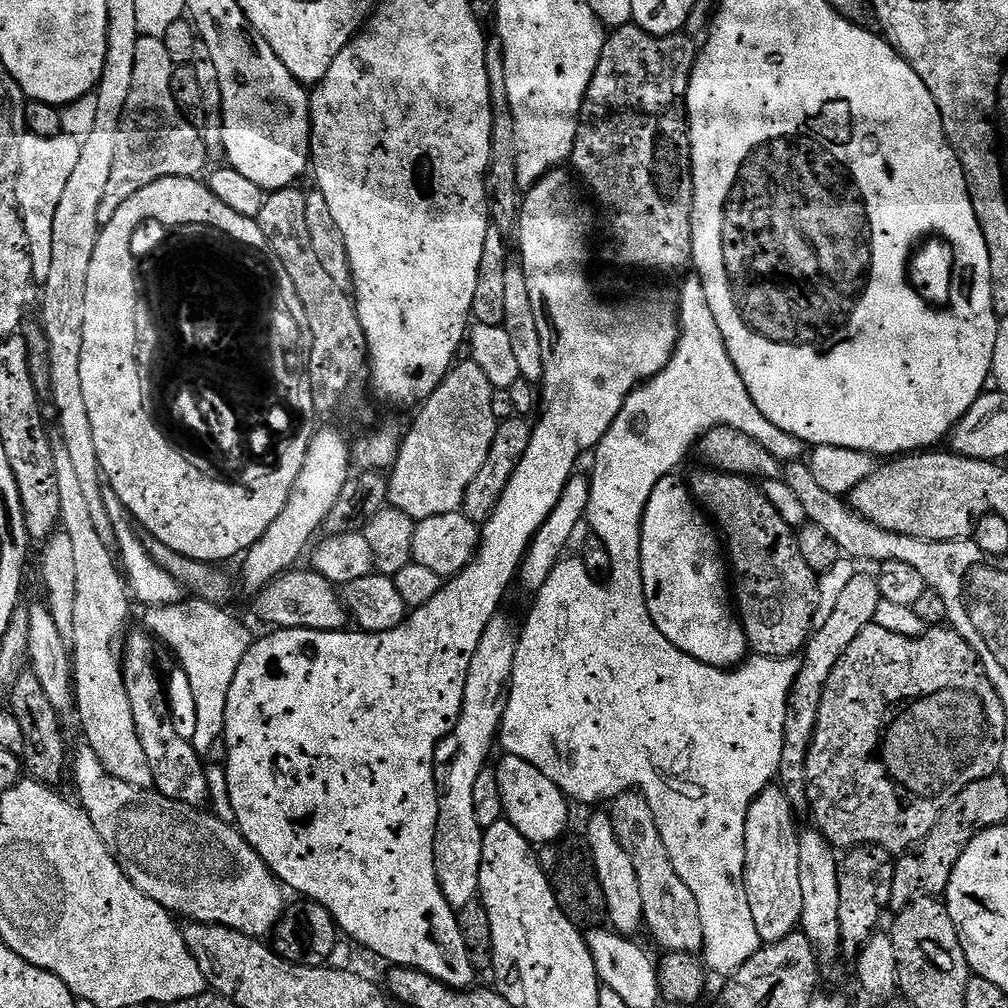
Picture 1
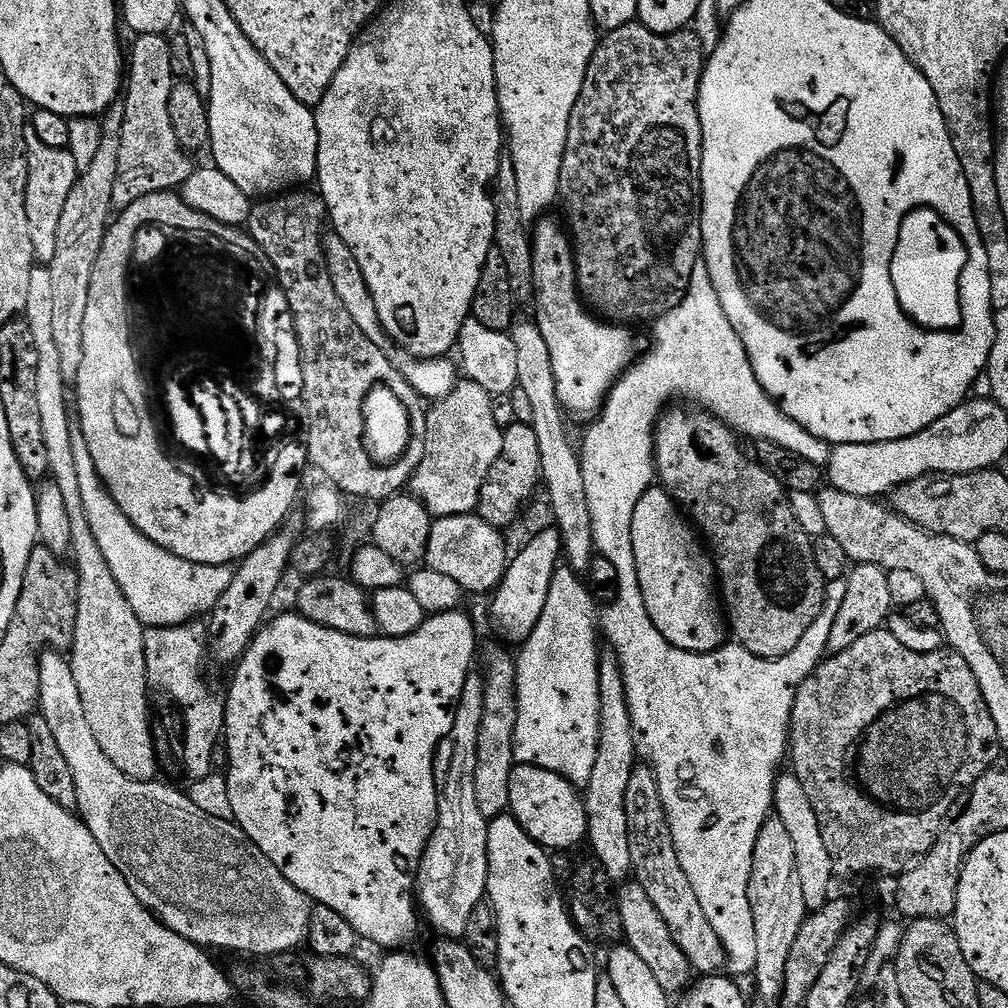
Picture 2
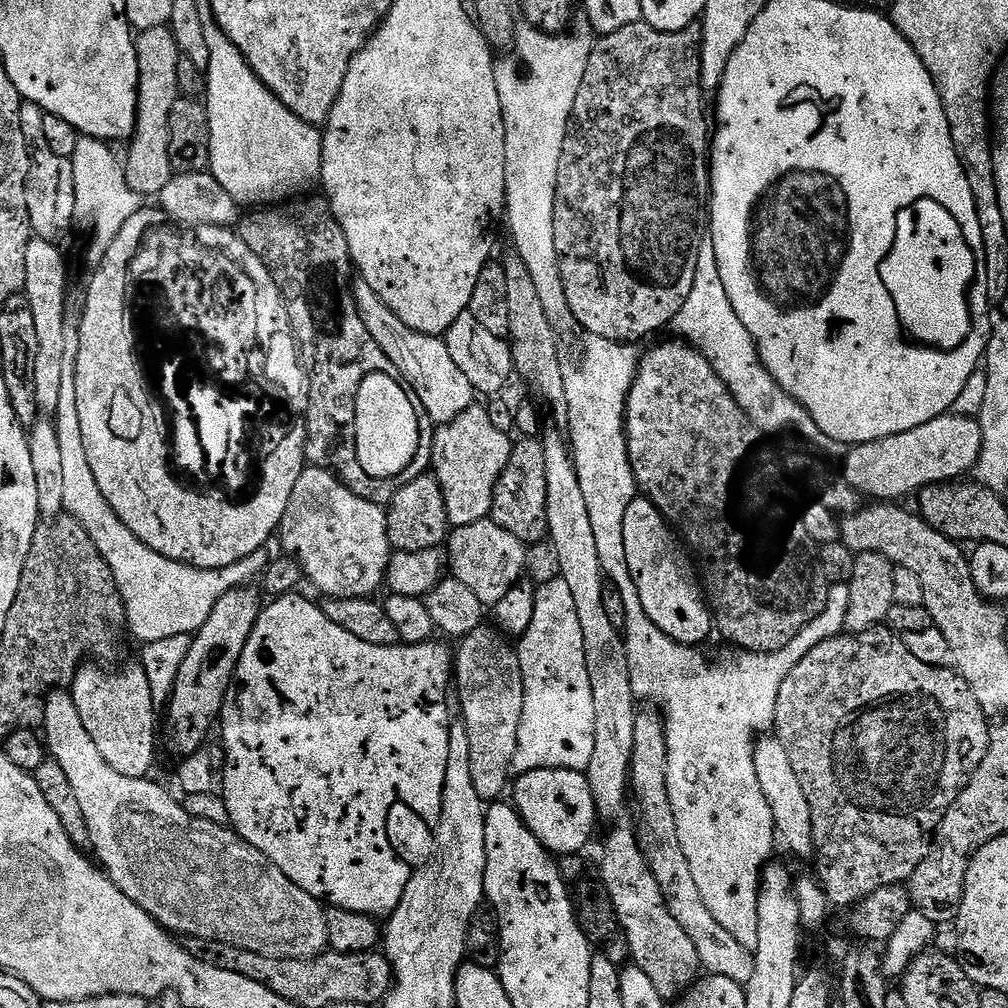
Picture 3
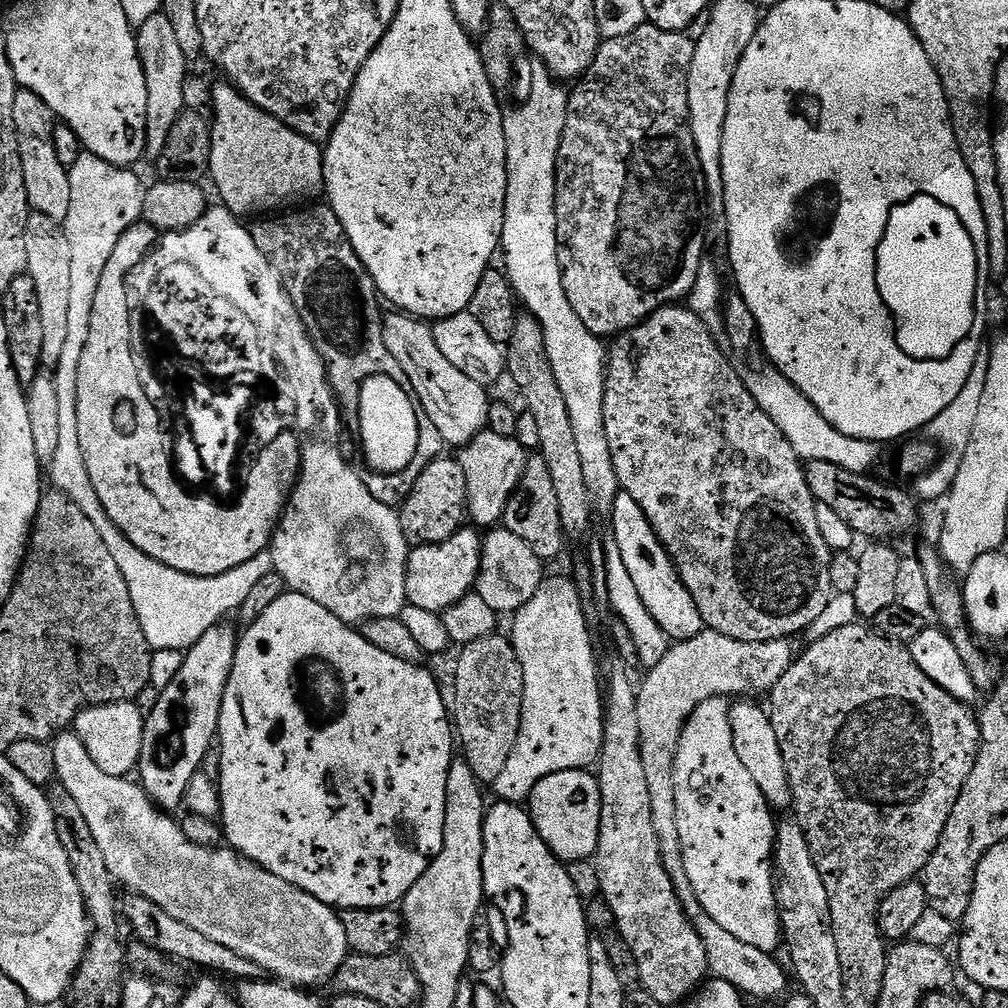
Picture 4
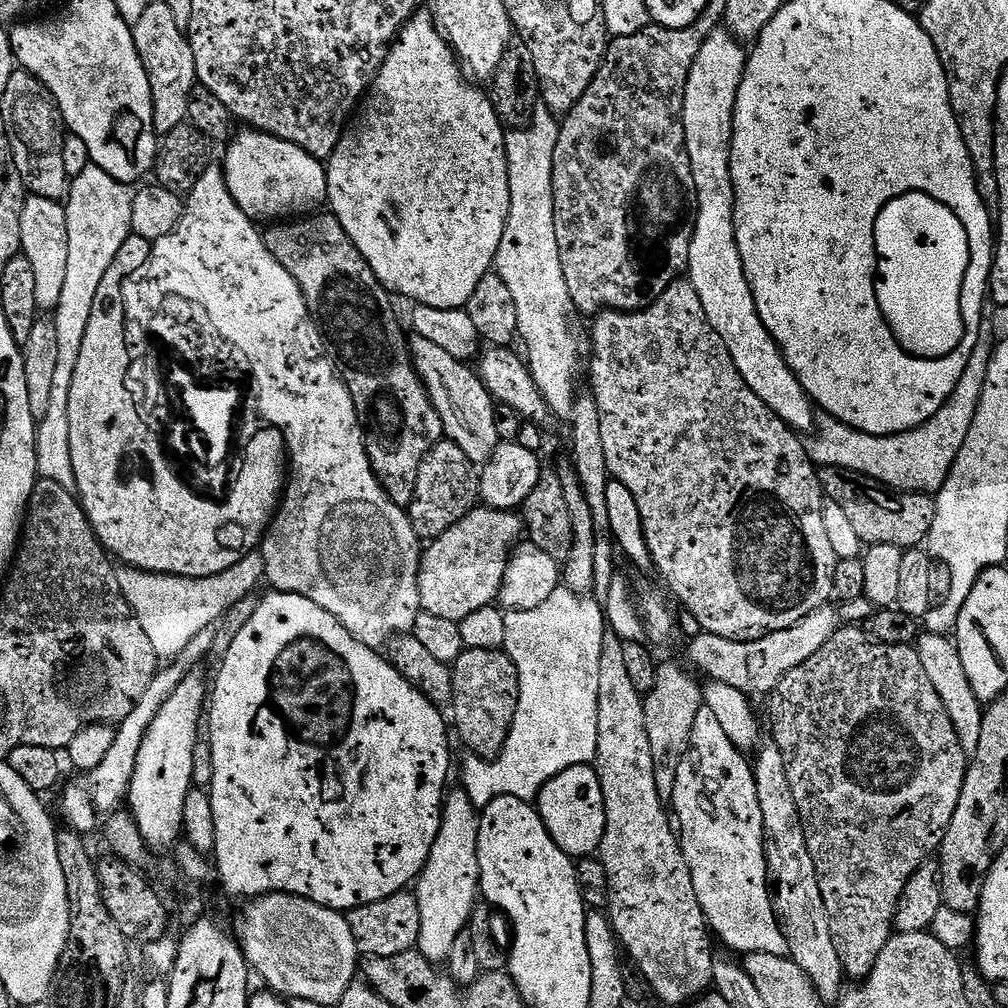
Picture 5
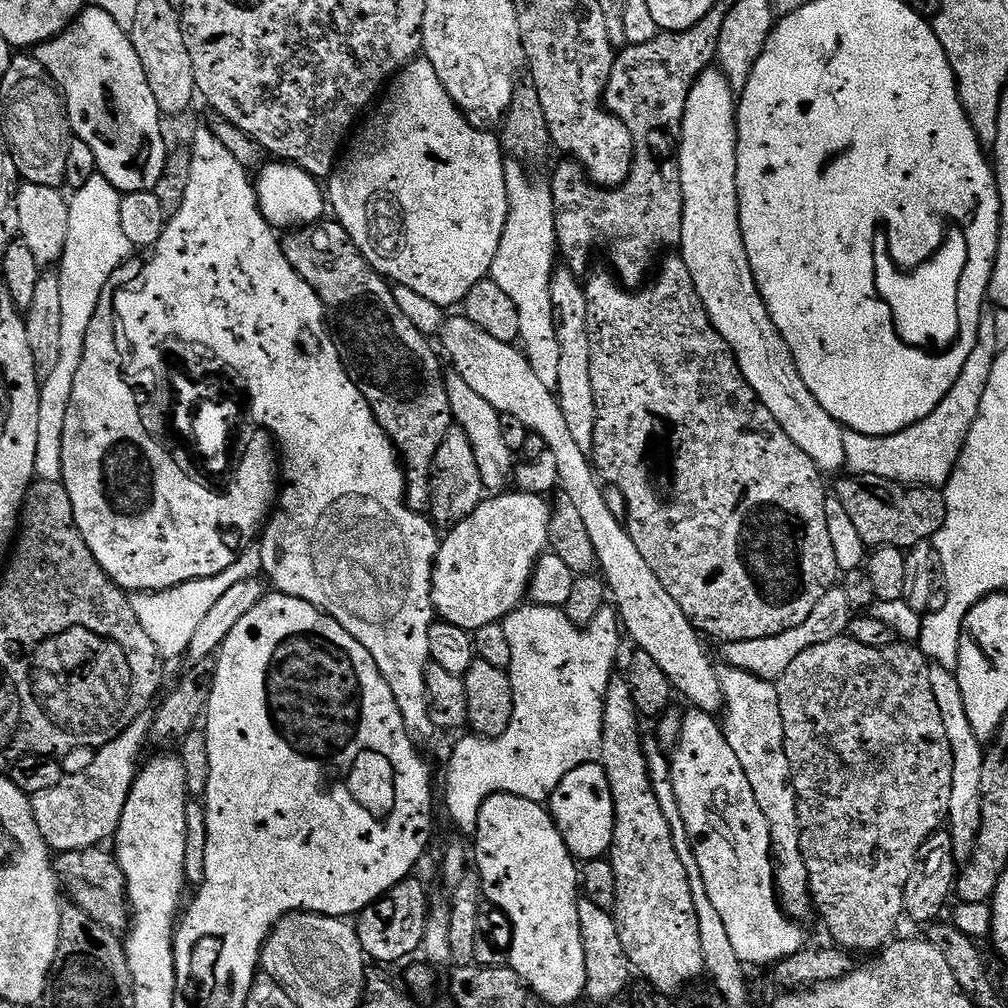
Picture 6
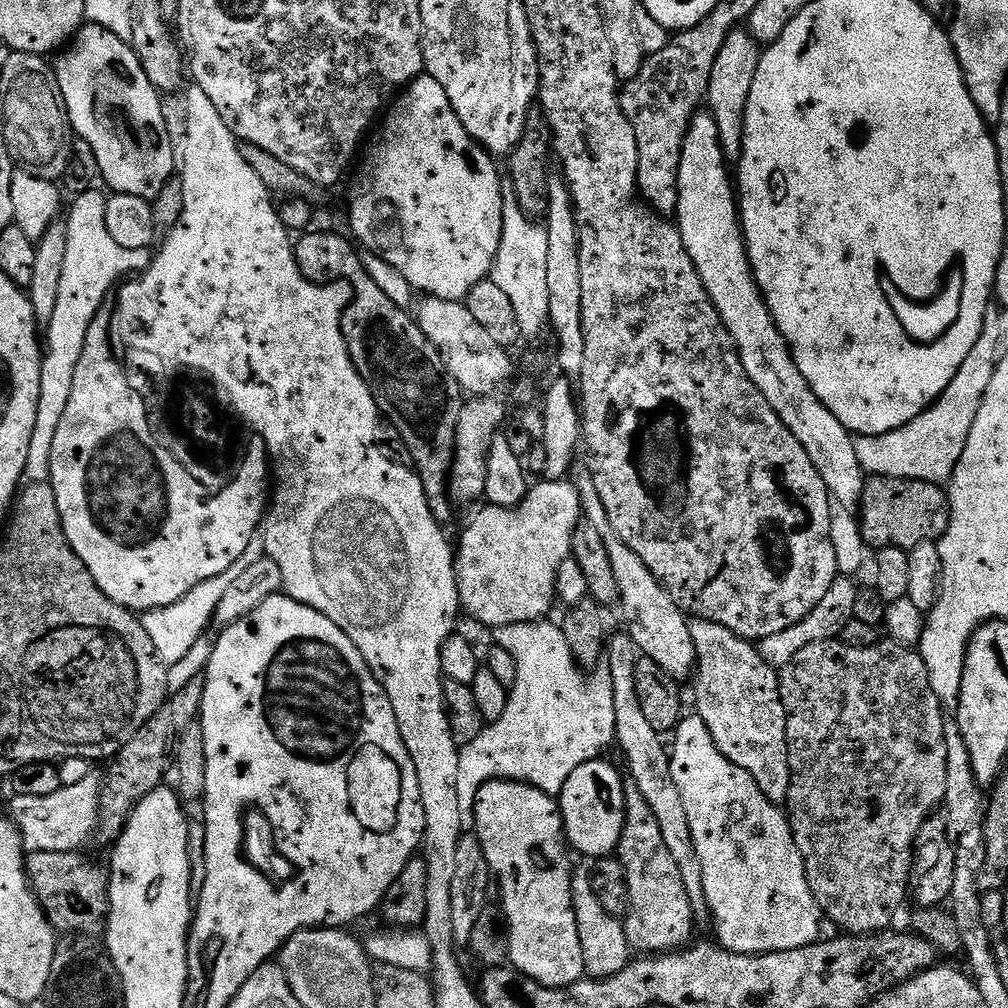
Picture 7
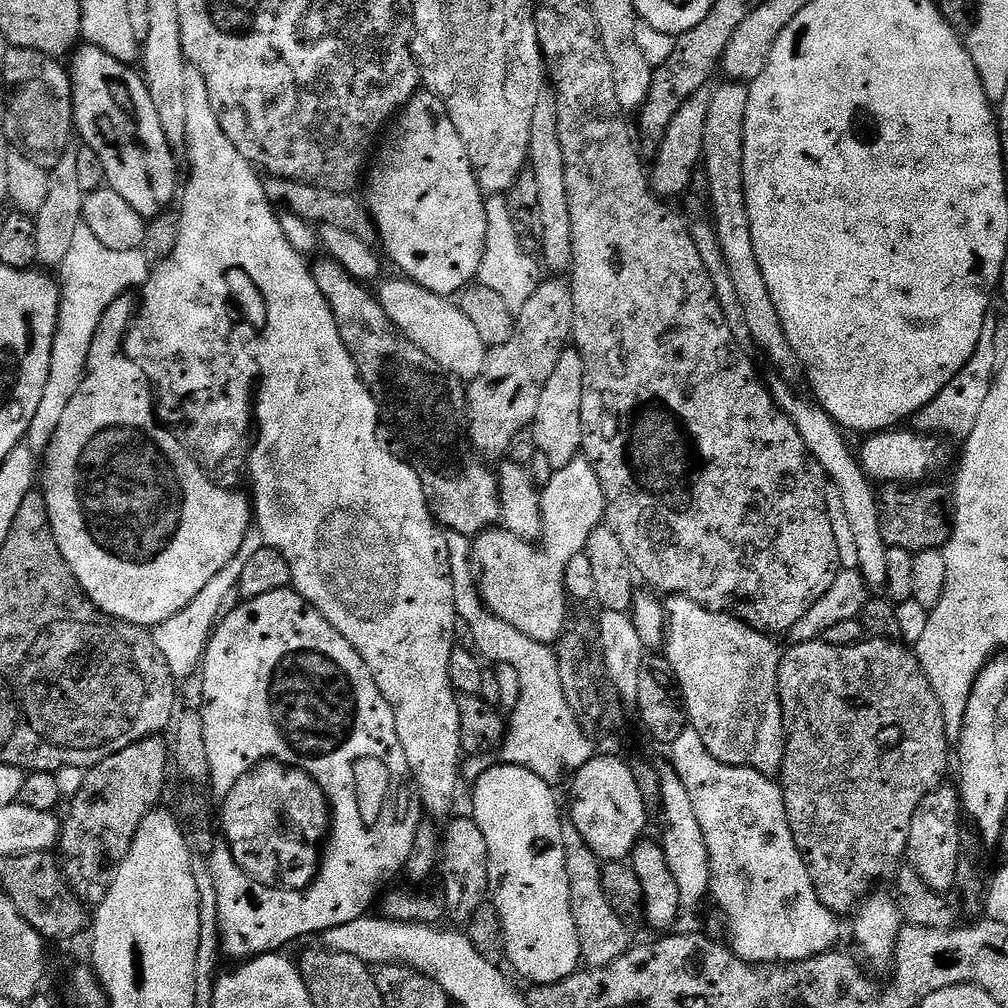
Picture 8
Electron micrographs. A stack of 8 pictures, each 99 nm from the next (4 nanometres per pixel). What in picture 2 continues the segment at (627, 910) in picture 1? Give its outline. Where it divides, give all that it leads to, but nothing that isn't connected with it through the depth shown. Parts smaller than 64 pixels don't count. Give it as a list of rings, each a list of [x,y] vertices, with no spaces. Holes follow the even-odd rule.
[[[611,650],[600,653],[598,694],[600,695],[598,750],[594,758],[594,770],[590,770],[590,778],[582,792],[588,819],[586,840],[587,843],[592,843],[590,851],[598,858],[598,862],[602,862],[609,878],[613,882],[624,882],[633,875],[630,834],[626,826],[626,785],[630,782],[630,774],[638,766],[638,737],[632,728],[620,659]]]

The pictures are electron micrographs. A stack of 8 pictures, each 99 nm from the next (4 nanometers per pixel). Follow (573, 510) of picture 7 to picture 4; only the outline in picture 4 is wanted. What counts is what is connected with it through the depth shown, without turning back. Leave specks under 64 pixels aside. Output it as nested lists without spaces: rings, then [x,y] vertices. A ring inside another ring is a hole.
[[[465,526],[441,544],[418,544],[408,554],[406,590],[408,603],[421,610],[444,613],[454,602],[467,596],[476,586],[480,573],[482,536],[475,527]]]

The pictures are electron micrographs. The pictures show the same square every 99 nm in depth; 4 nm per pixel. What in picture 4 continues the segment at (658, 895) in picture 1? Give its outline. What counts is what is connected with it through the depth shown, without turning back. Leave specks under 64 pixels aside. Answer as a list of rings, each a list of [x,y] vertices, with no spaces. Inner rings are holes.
[[[705,630],[698,633],[694,638],[689,640],[681,640],[679,642],[673,643],[669,647],[668,652],[659,660],[653,668],[647,669],[643,674],[644,681],[639,681],[638,687],[636,689],[636,697],[638,698],[638,734],[640,735],[640,749],[642,750],[642,767],[646,773],[646,783],[650,789],[650,814],[654,818],[654,834],[658,834],[658,842],[660,843],[660,853],[662,854],[662,860],[666,866],[666,872],[670,874],[670,878],[674,882],[674,888],[680,899],[680,905],[684,907],[684,913],[687,914],[688,920],[691,921],[692,925],[698,930],[698,934],[702,938],[702,944],[706,946],[706,958],[708,959],[708,970],[709,973],[715,979],[725,980],[734,985],[741,994],[745,997],[751,998],[751,996],[757,996],[758,999],[772,1000],[775,996],[780,996],[788,988],[788,976],[789,973],[786,971],[784,973],[784,968],[775,959],[777,958],[773,953],[763,952],[758,950],[754,946],[746,946],[746,942],[738,942],[738,938],[734,938],[734,934],[729,934],[724,927],[718,926],[718,922],[714,922],[714,918],[710,918],[710,914],[706,914],[706,910],[702,910],[702,906],[698,902],[698,898],[694,894],[694,886],[690,884],[690,878],[686,876],[686,862],[682,858],[682,846],[680,845],[680,839],[678,838],[678,802],[674,802],[674,766],[676,765],[676,755],[678,754],[678,742],[682,738],[682,730],[686,726],[686,722],[694,714],[694,710],[702,702],[707,700],[712,700],[715,696],[723,696],[725,698],[744,698],[749,694],[748,692],[764,692],[764,694],[771,693],[772,687],[778,682],[778,678],[782,678],[782,674],[786,674],[786,670],[790,665],[792,665],[794,659],[794,651],[792,652],[793,641],[791,639],[787,640],[771,640],[770,642],[738,642],[734,638],[726,638],[726,634],[718,634],[711,630]]]

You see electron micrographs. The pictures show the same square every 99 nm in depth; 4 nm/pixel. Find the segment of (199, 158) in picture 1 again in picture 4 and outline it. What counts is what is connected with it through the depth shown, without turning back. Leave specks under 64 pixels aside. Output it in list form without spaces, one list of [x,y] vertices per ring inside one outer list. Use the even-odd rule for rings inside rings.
[[[163,11],[146,18],[136,29],[136,45],[140,61],[146,74],[146,94],[148,105],[146,106],[146,134],[148,135],[149,157],[155,158],[162,154],[166,146],[166,138],[170,138],[170,130],[174,122],[186,110],[182,90],[184,83],[190,75],[190,57],[182,54],[182,45],[178,43],[178,37],[174,31],[174,25]]]

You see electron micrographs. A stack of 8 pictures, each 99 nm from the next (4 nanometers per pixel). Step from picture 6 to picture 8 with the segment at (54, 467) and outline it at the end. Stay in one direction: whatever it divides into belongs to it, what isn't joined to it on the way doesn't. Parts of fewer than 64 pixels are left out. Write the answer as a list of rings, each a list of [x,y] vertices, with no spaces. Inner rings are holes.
[[[81,226],[74,230],[70,250],[58,269],[60,317],[50,354],[50,378],[46,378],[42,402],[34,413],[34,422],[30,422],[26,437],[26,447],[34,454],[42,454],[50,446],[50,438],[54,438],[54,430],[58,430],[62,410],[66,410],[70,398],[74,398],[80,381],[84,379],[90,342],[94,342],[94,330],[98,330],[98,322],[102,322],[106,306],[110,306],[110,302],[119,296],[139,289],[148,281],[149,275],[150,262],[144,257],[143,251],[110,250],[110,246],[102,246],[102,242],[98,242],[88,228]]]

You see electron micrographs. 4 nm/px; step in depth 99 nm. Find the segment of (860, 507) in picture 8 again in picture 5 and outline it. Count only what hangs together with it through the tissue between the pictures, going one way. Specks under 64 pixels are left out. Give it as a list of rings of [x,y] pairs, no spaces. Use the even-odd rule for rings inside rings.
[[[717,26],[709,36],[700,41],[700,49],[694,58],[694,66],[690,70],[690,78],[686,78],[686,98],[682,110],[686,150],[690,158],[690,170],[694,170],[694,186],[696,187],[696,214],[694,238],[690,242],[690,262],[688,263],[687,279],[691,280],[694,290],[698,290],[698,298],[702,298],[702,310],[706,310],[706,318],[710,326],[726,342],[726,350],[730,350],[730,358],[734,358],[734,366],[738,366],[738,374],[786,422],[788,427],[797,433],[811,433],[816,423],[817,413],[814,411],[812,399],[804,387],[798,382],[794,370],[786,362],[774,338],[766,330],[762,318],[758,314],[758,306],[754,302],[754,294],[750,290],[750,282],[746,282],[746,270],[742,266],[742,254],[738,254],[738,238],[736,237],[736,195],[732,185],[732,131],[734,130],[734,110],[740,83],[744,77],[744,67],[748,64],[748,52],[745,45],[737,40],[727,27]]]

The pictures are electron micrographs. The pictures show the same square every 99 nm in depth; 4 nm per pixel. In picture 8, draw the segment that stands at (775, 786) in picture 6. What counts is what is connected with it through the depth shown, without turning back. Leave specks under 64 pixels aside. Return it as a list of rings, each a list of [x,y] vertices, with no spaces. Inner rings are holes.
[[[669,595],[663,606],[666,631],[662,652],[680,683],[690,727],[718,762],[753,768],[764,776],[779,777],[780,767],[784,764],[786,733],[778,682],[781,653],[776,652],[772,645],[773,637],[751,628],[731,612],[715,612],[685,596]]]

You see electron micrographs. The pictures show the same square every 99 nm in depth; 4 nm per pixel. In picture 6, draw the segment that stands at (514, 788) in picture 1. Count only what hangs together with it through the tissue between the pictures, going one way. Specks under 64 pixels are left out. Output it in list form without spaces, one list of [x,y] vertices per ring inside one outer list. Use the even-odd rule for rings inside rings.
[[[598,762],[578,766],[558,782],[558,790],[554,790],[550,801],[550,811],[556,829],[562,834],[562,842],[566,842],[577,861],[598,860],[611,853],[616,821],[614,798],[610,794],[606,770]]]

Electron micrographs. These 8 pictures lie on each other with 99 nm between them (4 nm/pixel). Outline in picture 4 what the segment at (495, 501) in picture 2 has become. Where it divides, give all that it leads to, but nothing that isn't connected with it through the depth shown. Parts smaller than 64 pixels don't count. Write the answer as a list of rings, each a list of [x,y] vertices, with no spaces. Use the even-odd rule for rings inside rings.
[[[539,454],[529,455],[522,478],[512,492],[510,502],[504,511],[503,527],[509,528],[522,542],[526,542],[538,554],[538,558],[551,562],[564,548],[566,533],[562,526],[562,514],[558,510],[558,493],[550,479],[550,466]]]

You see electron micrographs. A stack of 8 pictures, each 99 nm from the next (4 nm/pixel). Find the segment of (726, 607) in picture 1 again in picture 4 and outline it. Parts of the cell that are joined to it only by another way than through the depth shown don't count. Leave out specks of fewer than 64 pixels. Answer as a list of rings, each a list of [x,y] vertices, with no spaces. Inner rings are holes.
[[[621,490],[614,498],[610,519],[610,534],[618,542],[618,550],[622,550],[622,563],[638,590],[638,598],[642,598],[642,606],[646,606],[650,618],[658,622],[669,641],[689,640],[705,631],[704,619],[698,614],[698,606],[694,606],[694,598],[690,598],[690,590],[686,590],[668,551],[654,534],[646,514],[642,514],[642,506]]]

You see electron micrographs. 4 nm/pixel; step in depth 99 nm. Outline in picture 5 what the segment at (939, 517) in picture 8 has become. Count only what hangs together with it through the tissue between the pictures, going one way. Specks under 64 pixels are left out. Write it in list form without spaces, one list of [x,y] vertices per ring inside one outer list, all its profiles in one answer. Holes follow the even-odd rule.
[[[821,467],[818,472],[825,497],[838,502],[854,525],[861,545],[885,544],[905,550],[919,548],[927,541],[936,517],[936,501],[926,492],[898,492],[845,468]]]

